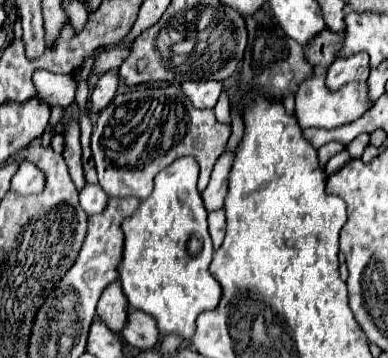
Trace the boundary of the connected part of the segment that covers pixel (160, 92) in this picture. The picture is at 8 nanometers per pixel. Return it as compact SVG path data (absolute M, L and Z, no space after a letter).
M168 85L168 87L148 87L148 89L136 89L124 95L116 95L112 103L100 111L96 127L92 131L92 155L98 171L98 183L110 197L138 197L146 199L152 193L154 177L158 171L166 169L170 163L174 163L178 157L192 155L200 165L202 175L202 189L206 189L212 167L216 159L224 153L226 141L232 133L232 127L228 123L220 123L214 117L212 109L196 109L190 105L190 99L182 95L180 85Z

